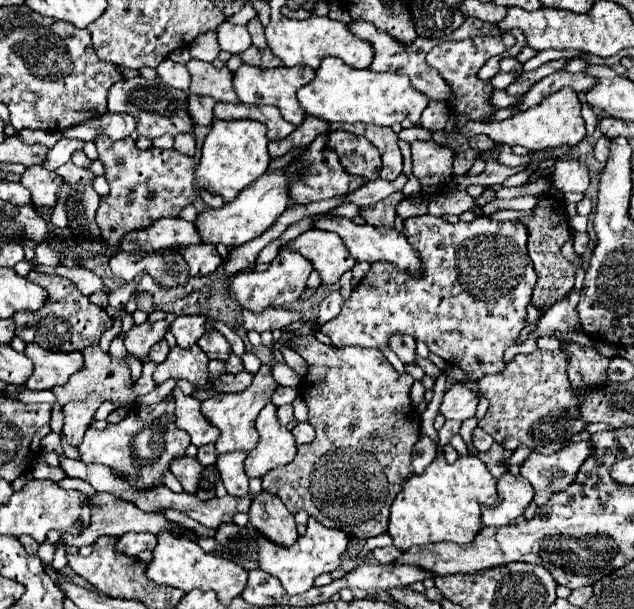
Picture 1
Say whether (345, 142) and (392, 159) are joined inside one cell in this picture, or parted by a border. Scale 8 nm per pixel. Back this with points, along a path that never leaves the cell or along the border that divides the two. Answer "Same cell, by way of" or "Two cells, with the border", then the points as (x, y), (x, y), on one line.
Two cells, with the border (331, 132), (341, 130), (343, 132), (350, 132), (351, 134), (356, 134), (357, 136), (365, 136), (380, 151), (382, 165), (379, 177)

